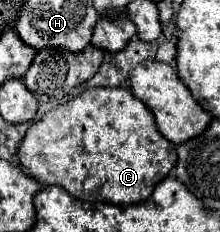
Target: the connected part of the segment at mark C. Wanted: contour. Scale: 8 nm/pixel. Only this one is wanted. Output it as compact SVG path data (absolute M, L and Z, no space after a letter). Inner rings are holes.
M104 87L86 89L32 123L16 155L24 173L40 185L60 185L72 197L114 205L148 199L156 183L176 165L176 145L160 135L150 109L128 89ZM86 177L98 177L100 189L84 193Z

